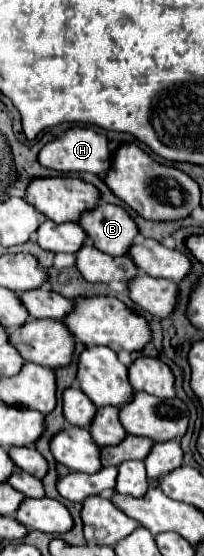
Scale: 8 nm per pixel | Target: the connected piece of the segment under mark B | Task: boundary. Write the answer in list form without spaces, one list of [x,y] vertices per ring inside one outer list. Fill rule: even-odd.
[[[99,204],[91,214],[83,214],[81,226],[91,234],[95,248],[111,256],[129,256],[129,248],[139,236],[135,220],[115,204]]]

